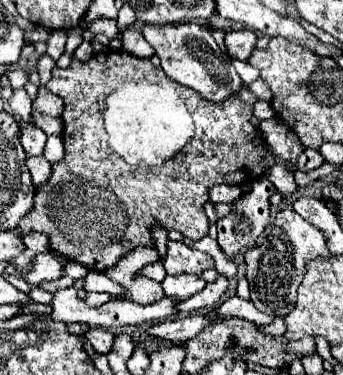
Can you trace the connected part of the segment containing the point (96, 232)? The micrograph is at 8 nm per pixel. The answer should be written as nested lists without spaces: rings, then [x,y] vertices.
[[[110,50],[92,56],[86,62],[74,60],[70,68],[54,68],[52,80],[46,84],[46,88],[60,96],[64,100],[64,146],[66,156],[52,164],[52,176],[50,182],[44,184],[44,188],[36,190],[34,208],[20,220],[20,232],[22,236],[30,230],[44,232],[50,238],[50,248],[58,254],[80,262],[82,266],[90,270],[104,272],[106,268],[114,266],[116,260],[122,256],[122,252],[128,252],[136,246],[150,246],[150,226],[152,222],[160,222],[166,230],[178,230],[190,240],[200,240],[208,234],[210,222],[206,222],[206,214],[202,210],[204,202],[208,200],[208,188],[224,182],[224,184],[240,184],[254,180],[262,176],[272,164],[278,164],[278,160],[272,156],[272,152],[266,148],[264,140],[260,138],[258,126],[254,126],[252,120],[252,106],[244,104],[238,96],[232,96],[232,100],[224,100],[220,104],[208,102],[208,100],[194,100],[194,116],[200,120],[194,138],[170,160],[166,160],[162,166],[156,168],[132,168],[126,164],[114,150],[108,148],[108,132],[104,128],[104,112],[106,112],[106,98],[110,92],[120,88],[126,82],[168,82],[170,78],[164,74],[162,68],[152,66],[150,60],[136,58],[124,50]]]

